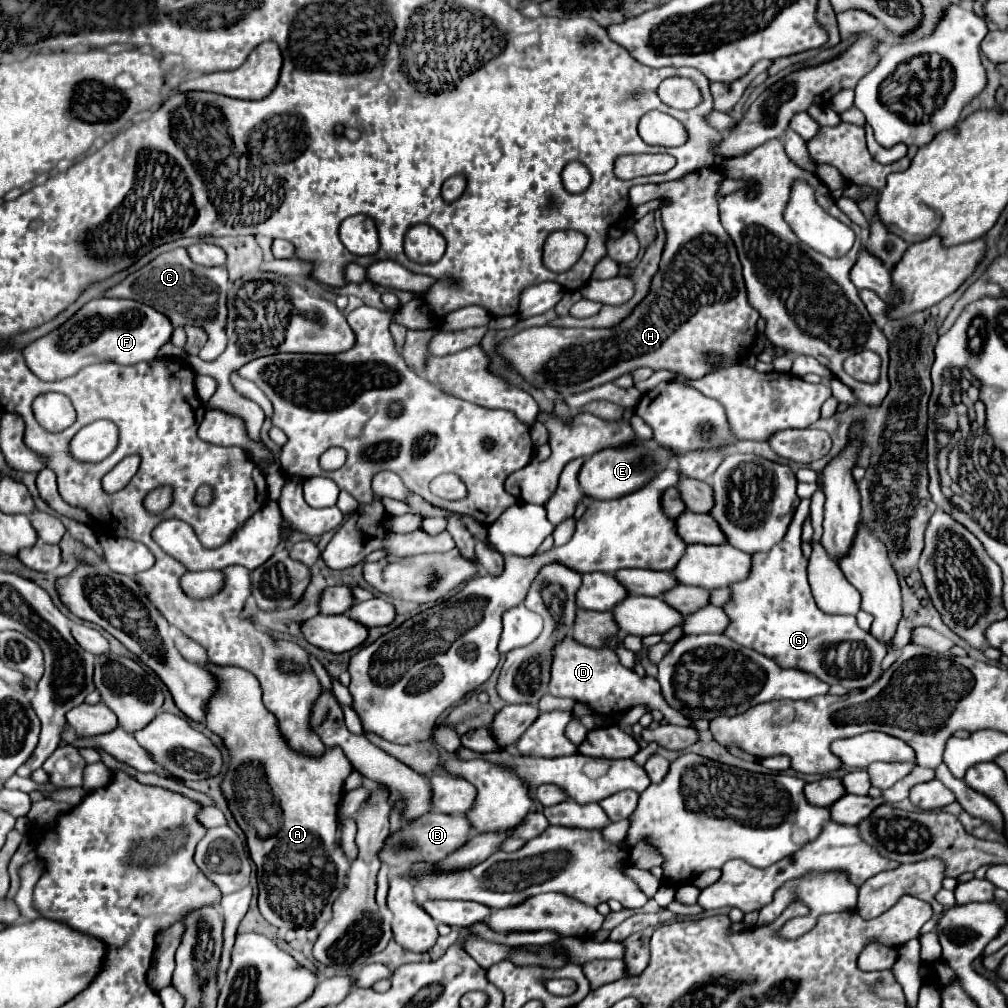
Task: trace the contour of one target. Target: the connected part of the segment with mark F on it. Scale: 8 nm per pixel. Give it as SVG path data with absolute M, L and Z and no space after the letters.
M97 298L79 308L65 324L53 332L37 338L23 348L29 370L47 382L63 380L77 374L89 364L115 362L123 366L155 360L159 348L171 340L173 326L167 316L159 314L147 304L135 300Z

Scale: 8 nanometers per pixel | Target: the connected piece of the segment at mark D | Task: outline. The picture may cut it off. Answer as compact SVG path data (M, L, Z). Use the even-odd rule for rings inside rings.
M567 636L555 652L553 660L553 670L551 670L551 684L549 692L553 696L563 696L563 698L573 698L577 702L587 702L591 704L593 712L603 714L603 716L615 716L619 712L625 712L637 704L645 704L649 710L661 710L665 720L669 724L677 726L691 726L689 718L681 714L681 710L673 710L659 688L659 682L655 678L641 678L637 676L635 670L629 670L621 666L617 654L611 648L589 648L583 644L577 644L571 636Z

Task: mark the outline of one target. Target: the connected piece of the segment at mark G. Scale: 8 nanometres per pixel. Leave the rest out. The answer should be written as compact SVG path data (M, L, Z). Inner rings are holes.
M801 500L791 526L779 544L775 544L769 552L753 554L749 578L731 584L733 598L725 604L731 624L725 630L725 636L779 662L783 668L811 672L827 684L841 684L847 690L869 688L883 674L881 662L887 654L887 646L877 642L871 632L861 630L855 616L833 616L817 608L807 582L807 558L801 552L801 530L803 522L809 518L809 504L809 500ZM843 642L851 644L845 654L847 674L843 674L843 668L837 662L837 648Z

